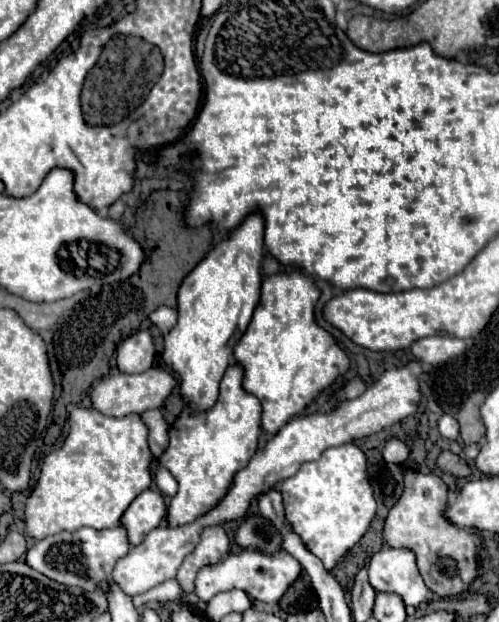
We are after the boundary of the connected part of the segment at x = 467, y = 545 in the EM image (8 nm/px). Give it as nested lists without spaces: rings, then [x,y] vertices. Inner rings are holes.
[[[402,468],[402,476],[404,476],[404,492],[386,516],[386,524],[382,532],[384,542],[390,548],[406,548],[416,554],[418,570],[426,586],[434,594],[442,598],[460,594],[478,576],[478,570],[474,568],[474,558],[476,558],[476,544],[480,544],[480,538],[472,530],[454,528],[442,516],[448,502],[448,488],[436,474],[420,474]],[[438,558],[452,558],[456,562],[456,574],[440,572],[436,568]]]

